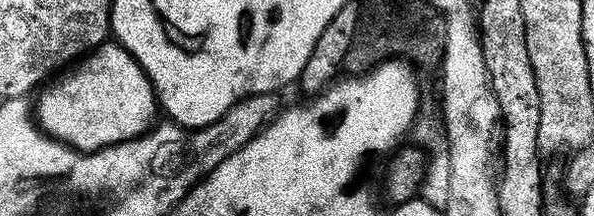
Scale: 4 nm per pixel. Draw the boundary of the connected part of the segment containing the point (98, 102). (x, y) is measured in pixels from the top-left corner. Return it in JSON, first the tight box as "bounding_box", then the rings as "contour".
{"bounding_box":[35,41,159,152],"contour":[[[106,41],[84,55],[76,66],[74,74],[59,79],[54,86],[46,85],[36,95],[35,117],[44,133],[86,152],[130,142],[149,133],[154,125],[153,117],[159,114],[155,87],[145,75],[145,69],[125,49],[116,41]]]}

